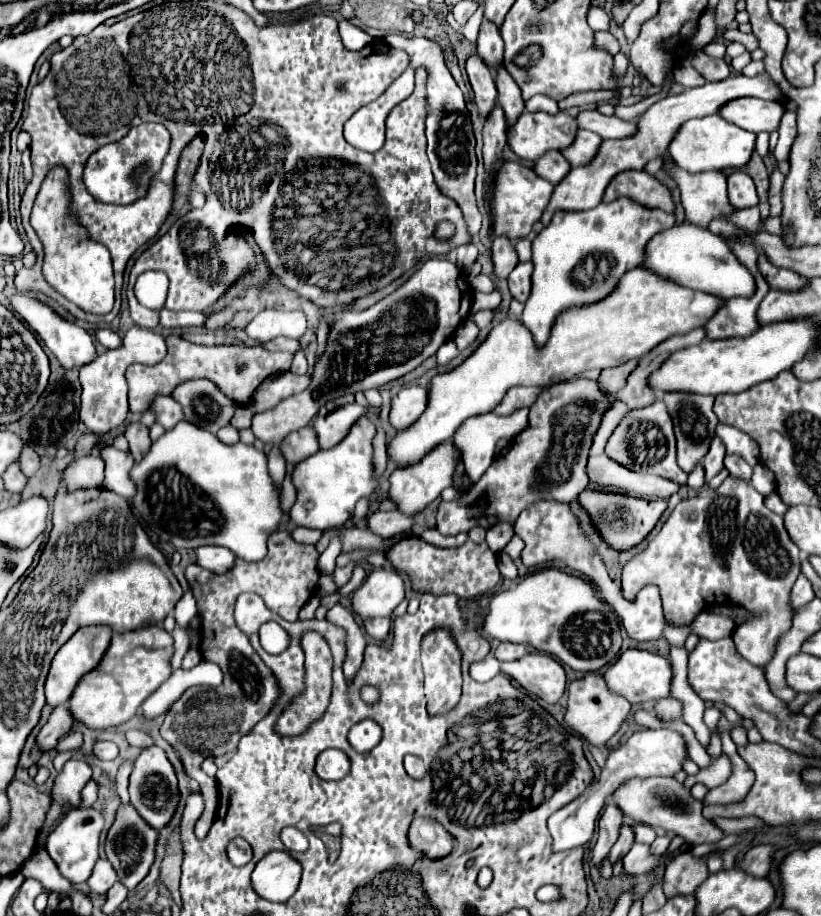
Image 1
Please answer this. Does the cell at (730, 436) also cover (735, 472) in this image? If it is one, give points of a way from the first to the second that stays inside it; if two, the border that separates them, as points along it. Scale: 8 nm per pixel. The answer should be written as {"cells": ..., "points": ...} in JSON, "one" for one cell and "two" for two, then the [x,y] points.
{"cells":"two","points":[[727,455],[737,455],[740,458],[743,458],[743,460],[745,460],[747,464],[749,464],[749,466],[753,468]]}

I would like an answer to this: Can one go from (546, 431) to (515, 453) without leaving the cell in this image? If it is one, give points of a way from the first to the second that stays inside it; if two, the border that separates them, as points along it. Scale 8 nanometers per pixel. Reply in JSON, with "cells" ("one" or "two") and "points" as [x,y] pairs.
{"cells":"one","points":[[524,446]]}

